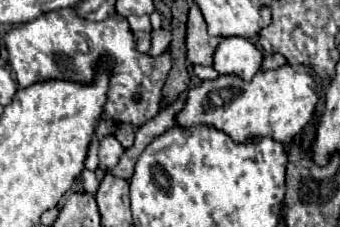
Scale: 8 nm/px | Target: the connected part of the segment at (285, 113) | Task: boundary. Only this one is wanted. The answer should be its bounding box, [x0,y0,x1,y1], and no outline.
[175,64,319,144]

